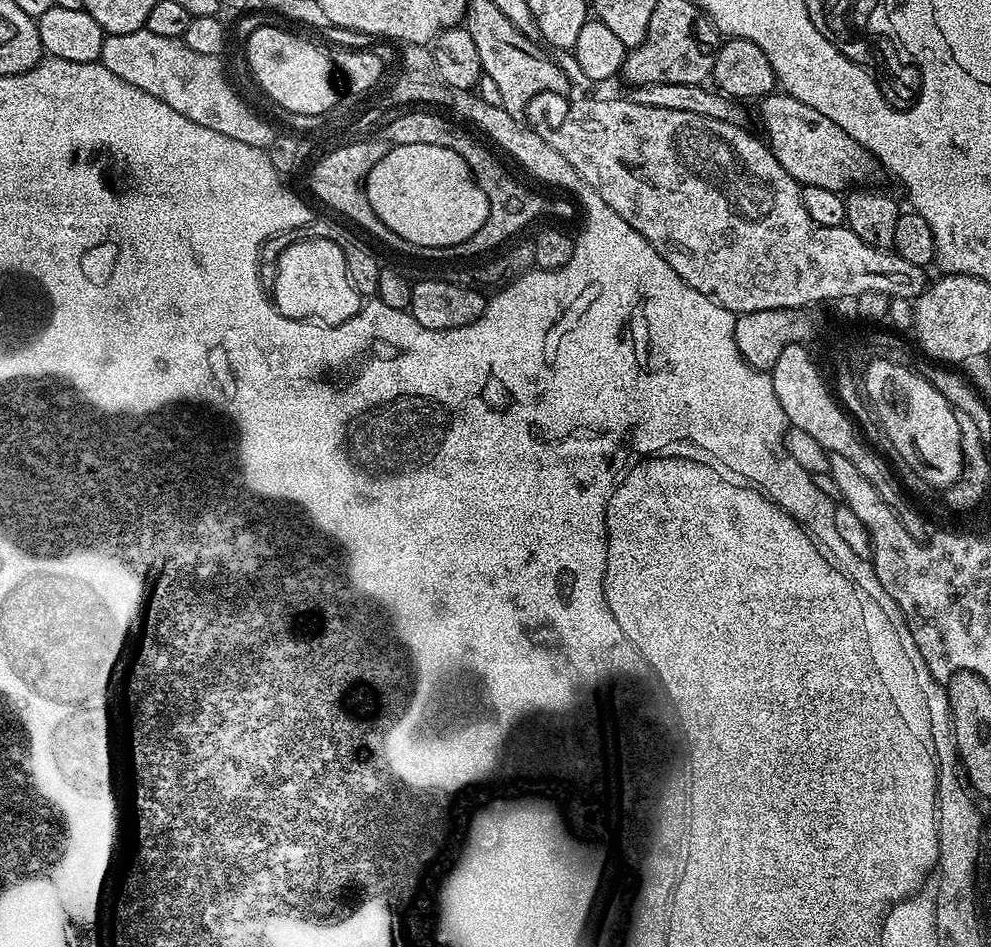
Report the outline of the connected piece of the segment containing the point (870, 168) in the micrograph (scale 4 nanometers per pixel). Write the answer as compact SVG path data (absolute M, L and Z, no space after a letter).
M787 94L765 96L759 101L760 124L764 127L763 139L772 149L774 158L804 188L818 186L821 190L834 190L843 193L853 186L864 186L875 172L878 172L878 161L842 126L830 122L826 114L818 114L814 106L798 102L798 98Z

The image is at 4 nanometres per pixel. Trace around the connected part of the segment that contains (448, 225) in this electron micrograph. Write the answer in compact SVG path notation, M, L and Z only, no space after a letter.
M392 146L385 151L383 158L374 166L372 181L368 183L372 191L372 205L375 212L380 212L380 217L388 220L388 225L395 228L395 233L404 238L406 242L417 244L422 247L446 247L455 246L460 242L466 242L470 237L476 234L479 220L486 222L488 210L485 194L479 189L478 182L475 181L466 162L454 150L446 150L446 146Z

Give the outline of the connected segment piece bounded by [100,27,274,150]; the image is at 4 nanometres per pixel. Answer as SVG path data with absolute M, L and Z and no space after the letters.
M142 27L130 34L107 35L103 42L100 62L118 78L158 97L166 106L178 110L186 120L198 122L201 128L214 130L238 144L270 147L274 129L228 85L223 61L216 56L199 54L186 46L182 38L161 37Z

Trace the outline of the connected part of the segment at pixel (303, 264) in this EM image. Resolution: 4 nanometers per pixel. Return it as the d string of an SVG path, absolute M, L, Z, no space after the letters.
M306 236L306 239L288 245L279 254L274 288L270 292L273 304L284 317L311 319L328 327L349 321L362 303L360 293L348 276L341 248L324 237Z

